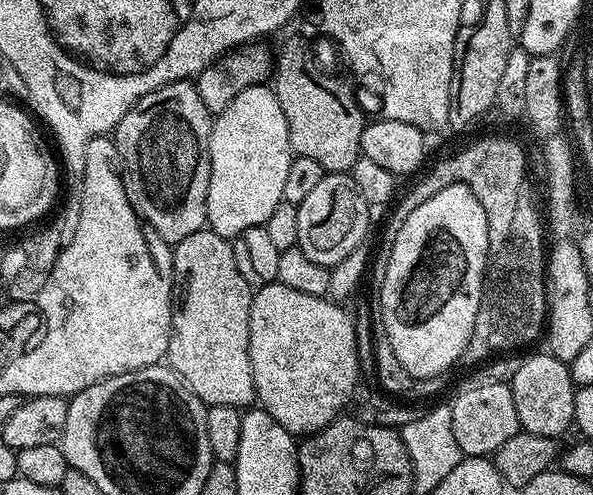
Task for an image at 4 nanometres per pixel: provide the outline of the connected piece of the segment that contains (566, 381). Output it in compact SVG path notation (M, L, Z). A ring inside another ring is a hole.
M550 352L542 353L543 354L535 354L532 356L532 358L529 358L529 356L524 357L521 368L517 368L517 376L513 376L513 380L509 385L511 391L513 392L513 404L517 408L517 416L519 417L520 427L522 427L522 429L528 434L536 434L537 436L549 436L550 438L558 439L560 437L559 434L565 433L569 428L572 429L573 423L575 421L575 391L577 387L575 381L571 378L571 367L568 365L568 363L557 360L550 354Z

